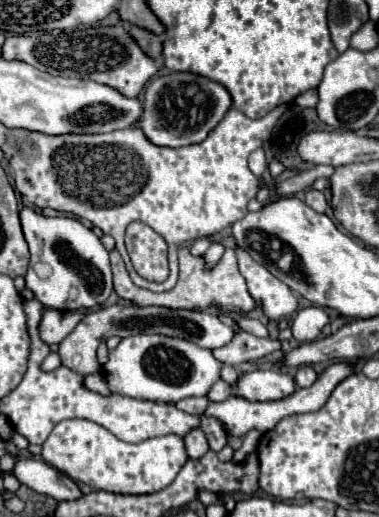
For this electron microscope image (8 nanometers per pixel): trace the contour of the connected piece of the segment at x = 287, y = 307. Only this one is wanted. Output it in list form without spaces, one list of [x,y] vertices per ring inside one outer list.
[[[224,238],[222,244],[236,250],[240,274],[246,278],[246,284],[248,284],[252,298],[258,304],[262,304],[264,314],[268,318],[280,320],[280,318],[290,316],[298,308],[298,300],[296,300],[294,292],[284,282],[274,278],[264,266],[254,262],[246,250],[238,248],[234,238]]]

